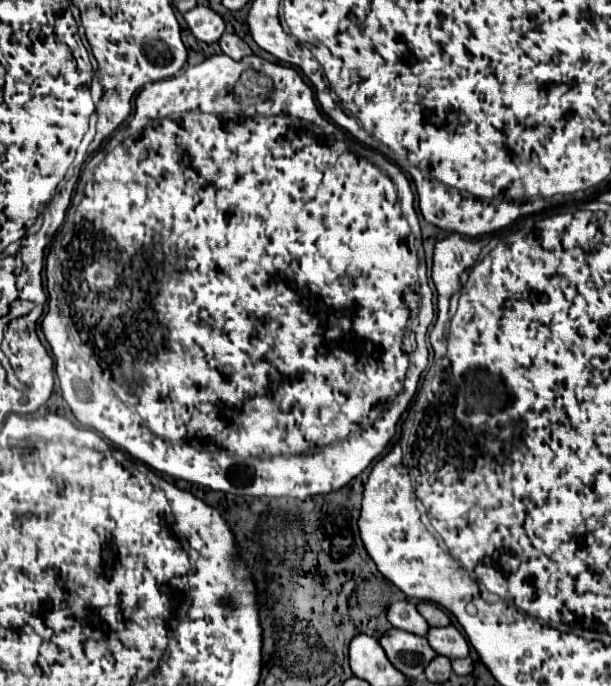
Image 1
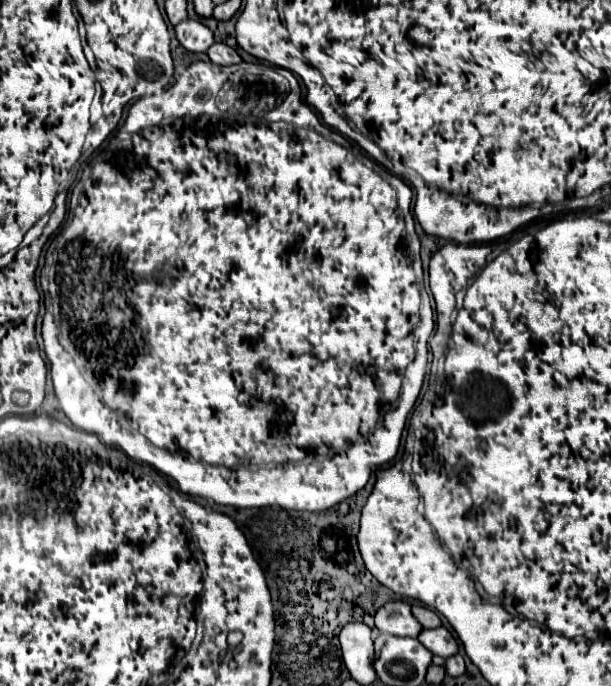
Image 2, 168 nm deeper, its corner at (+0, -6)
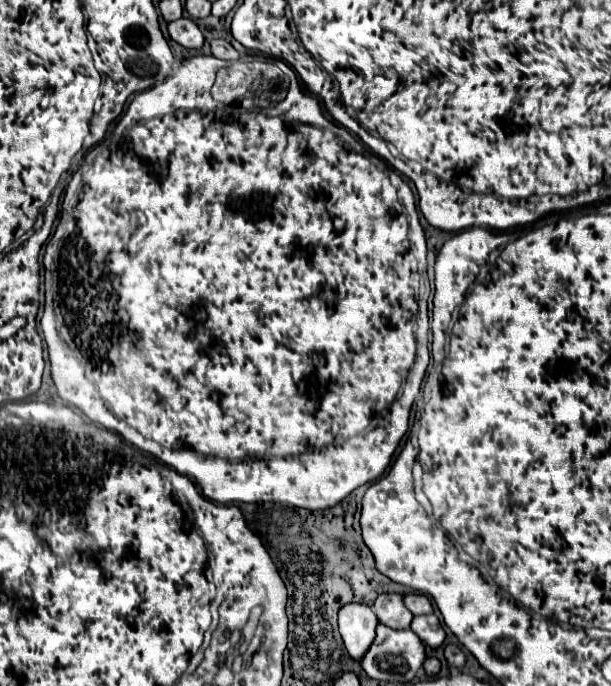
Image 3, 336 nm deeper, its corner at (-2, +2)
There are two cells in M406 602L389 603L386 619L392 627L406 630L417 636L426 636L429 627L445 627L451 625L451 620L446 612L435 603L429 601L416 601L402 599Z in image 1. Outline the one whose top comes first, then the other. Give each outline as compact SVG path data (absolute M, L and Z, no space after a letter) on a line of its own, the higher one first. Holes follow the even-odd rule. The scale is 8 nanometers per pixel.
M393 599L389 603L386 619L392 627L425 637L429 624L416 609L416 602L408 599L402 600L406 602L396 602L396 599Z
M416 601L416 609L428 622L429 627L445 627L451 625L446 612L435 603L429 601Z

